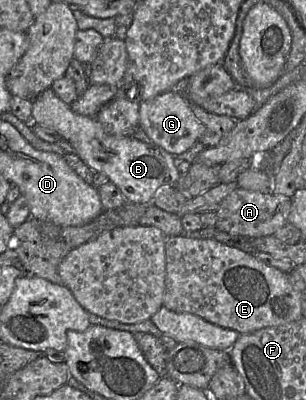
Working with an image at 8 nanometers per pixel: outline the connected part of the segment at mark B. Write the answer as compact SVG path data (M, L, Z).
M46 89L32 101L32 120L35 124L57 131L67 140L84 163L94 172L105 174L123 193L128 202L151 204L163 186L175 186L181 173L174 156L157 150L134 137L113 136L105 132L95 117L73 112L52 90Z

